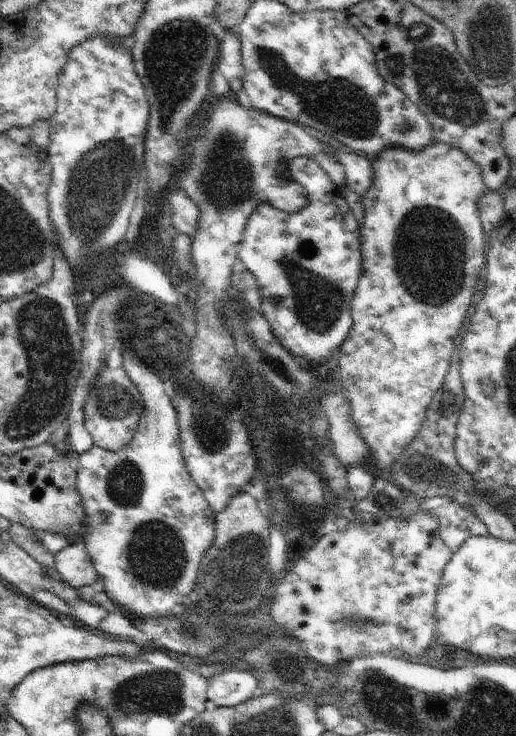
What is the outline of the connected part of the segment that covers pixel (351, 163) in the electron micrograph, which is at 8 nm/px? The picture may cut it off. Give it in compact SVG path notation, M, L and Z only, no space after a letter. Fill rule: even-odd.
M331 148L335 160L343 166L345 186L362 196L371 185L373 170L370 161L358 152Z

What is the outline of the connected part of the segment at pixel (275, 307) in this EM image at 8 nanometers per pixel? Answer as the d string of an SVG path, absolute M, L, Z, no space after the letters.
M299 156L287 164L287 171L283 172L283 176L304 187L309 196L309 205L299 213L290 214L269 202L258 203L244 227L237 252L238 265L255 276L262 297L262 314L269 322L276 340L291 354L324 364L338 352L354 324L351 300L363 271L359 231L361 225L346 201L341 198L341 188L334 184L316 159Z

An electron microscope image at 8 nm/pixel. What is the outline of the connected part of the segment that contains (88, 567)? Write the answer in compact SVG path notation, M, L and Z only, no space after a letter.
M84 541L77 545L70 544L56 553L54 567L59 572L60 578L75 589L91 585L98 578L93 559Z

